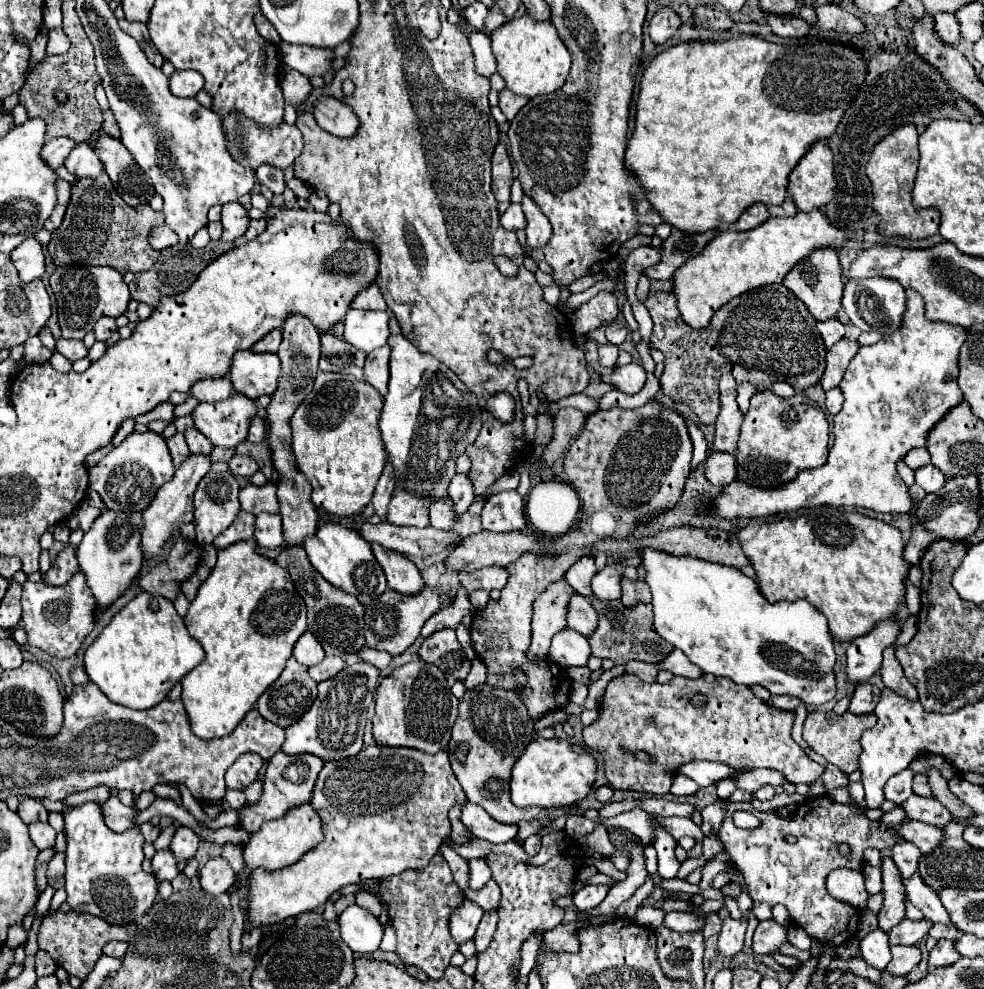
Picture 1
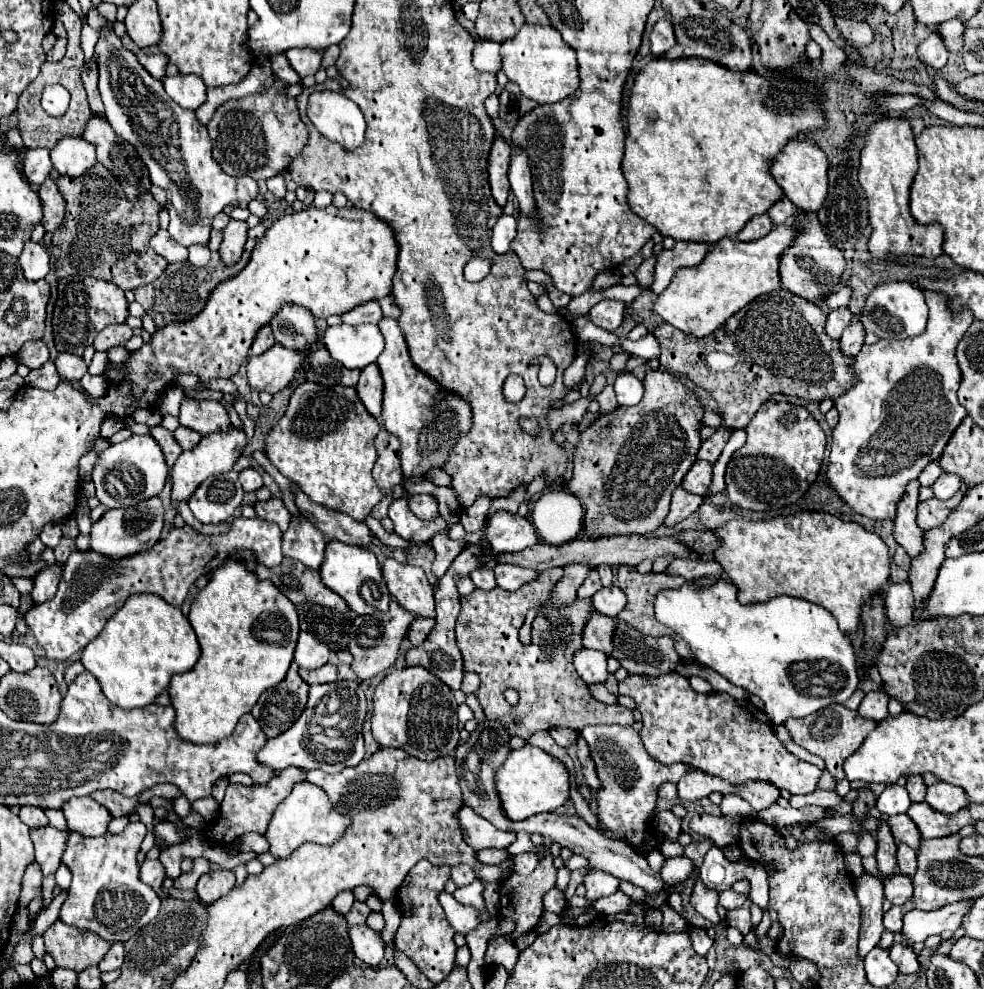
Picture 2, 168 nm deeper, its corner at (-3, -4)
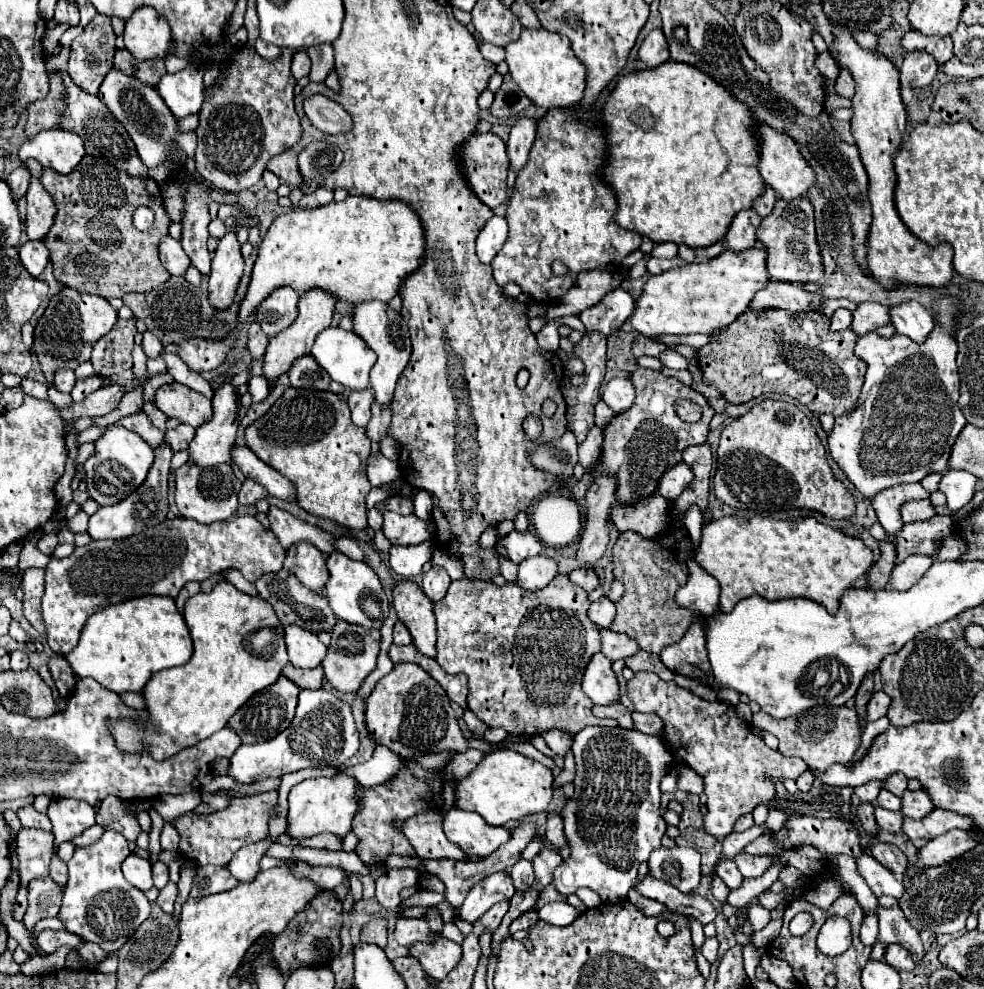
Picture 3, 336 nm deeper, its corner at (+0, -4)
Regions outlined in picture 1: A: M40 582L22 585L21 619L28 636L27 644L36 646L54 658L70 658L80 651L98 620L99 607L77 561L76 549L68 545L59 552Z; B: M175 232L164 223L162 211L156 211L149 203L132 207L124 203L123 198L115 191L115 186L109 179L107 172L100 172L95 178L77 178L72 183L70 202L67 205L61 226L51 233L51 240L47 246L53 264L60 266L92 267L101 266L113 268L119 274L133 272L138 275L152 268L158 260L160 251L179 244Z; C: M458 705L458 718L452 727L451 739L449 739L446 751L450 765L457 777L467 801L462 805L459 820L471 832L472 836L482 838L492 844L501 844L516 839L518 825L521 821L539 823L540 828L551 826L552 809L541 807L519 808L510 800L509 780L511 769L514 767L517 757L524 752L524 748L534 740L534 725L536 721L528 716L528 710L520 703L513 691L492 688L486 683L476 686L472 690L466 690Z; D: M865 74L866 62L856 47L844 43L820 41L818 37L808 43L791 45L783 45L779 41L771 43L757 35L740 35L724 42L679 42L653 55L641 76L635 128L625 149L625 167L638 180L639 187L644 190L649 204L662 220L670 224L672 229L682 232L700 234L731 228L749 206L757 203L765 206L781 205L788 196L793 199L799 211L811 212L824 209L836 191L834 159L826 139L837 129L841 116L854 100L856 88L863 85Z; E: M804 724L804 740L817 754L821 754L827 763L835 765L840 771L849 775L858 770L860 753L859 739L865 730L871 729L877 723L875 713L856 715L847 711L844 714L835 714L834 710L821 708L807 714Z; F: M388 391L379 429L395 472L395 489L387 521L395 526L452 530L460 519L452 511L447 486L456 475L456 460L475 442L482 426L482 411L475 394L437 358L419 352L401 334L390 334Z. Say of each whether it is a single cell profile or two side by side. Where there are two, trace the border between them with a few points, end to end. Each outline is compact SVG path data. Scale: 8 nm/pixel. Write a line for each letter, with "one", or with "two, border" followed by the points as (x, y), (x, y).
A: two, border (79, 568), (61, 585), (40, 582)
B: two, border (164, 223), (157, 225), (147, 237), (148, 243), (155, 250), (159, 251)
C: two, border (468, 802), (478, 804), (496, 821), (515, 823), (517, 825)
D: two, border (825, 141), (817, 139), (796, 162), (787, 177), (786, 192), (789, 195)
E: one
F: two, border (446, 496), (436, 497), (427, 506), (429, 525)

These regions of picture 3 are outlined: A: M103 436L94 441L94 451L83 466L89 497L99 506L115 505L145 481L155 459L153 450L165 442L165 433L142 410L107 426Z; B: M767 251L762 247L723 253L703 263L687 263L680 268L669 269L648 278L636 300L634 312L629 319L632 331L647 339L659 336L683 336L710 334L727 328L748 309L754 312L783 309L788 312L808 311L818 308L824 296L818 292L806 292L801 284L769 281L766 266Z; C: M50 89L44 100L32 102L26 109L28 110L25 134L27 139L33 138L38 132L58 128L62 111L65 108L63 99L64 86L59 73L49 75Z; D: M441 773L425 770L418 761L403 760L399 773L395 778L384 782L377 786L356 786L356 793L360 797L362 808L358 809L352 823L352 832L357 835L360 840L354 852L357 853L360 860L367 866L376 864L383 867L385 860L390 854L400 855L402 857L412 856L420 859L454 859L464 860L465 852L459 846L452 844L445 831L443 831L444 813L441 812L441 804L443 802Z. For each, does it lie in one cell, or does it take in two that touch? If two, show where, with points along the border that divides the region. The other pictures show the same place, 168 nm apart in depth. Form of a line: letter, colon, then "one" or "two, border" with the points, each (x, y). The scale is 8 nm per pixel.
A: two, border (117, 424), (140, 435), (154, 448)
B: two, border (769, 282), (750, 299), (749, 308)
C: one
D: two, border (440, 811), (426, 810), (419, 812), (411, 815), (400, 825), (402, 833), (416, 855)

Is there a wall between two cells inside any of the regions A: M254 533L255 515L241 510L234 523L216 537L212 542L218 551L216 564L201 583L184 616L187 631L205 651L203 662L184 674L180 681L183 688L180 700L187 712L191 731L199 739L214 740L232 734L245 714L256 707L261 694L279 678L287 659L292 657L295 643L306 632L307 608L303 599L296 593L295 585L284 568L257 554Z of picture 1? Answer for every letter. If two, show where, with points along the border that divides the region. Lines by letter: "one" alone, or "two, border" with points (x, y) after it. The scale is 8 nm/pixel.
A: two, border (253, 539), (236, 541), (218, 551)

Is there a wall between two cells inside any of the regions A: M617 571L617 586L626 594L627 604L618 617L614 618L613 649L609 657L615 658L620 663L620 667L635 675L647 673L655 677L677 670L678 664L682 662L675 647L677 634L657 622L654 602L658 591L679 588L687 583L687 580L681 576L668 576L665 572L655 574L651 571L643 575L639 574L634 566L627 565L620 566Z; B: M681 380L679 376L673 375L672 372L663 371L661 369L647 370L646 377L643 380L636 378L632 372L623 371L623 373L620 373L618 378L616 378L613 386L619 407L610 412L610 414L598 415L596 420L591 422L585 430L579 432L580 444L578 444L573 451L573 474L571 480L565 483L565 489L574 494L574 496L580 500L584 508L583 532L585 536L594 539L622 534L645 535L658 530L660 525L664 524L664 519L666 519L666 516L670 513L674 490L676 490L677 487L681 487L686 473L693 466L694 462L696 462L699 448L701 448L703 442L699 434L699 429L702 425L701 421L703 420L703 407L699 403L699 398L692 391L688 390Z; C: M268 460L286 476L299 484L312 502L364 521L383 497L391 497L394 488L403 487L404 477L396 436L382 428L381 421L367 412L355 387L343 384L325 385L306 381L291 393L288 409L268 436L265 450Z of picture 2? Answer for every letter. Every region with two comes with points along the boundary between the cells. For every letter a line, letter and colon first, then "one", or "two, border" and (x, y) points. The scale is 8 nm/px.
A: two, border (617, 618), (627, 622), (645, 635), (669, 635), (675, 639)
B: two, border (643, 380), (643, 393), (639, 401), (634, 405), (619, 406)
C: two, border (382, 428), (374, 436), (373, 440), (377, 460), (371, 469), (371, 478), (383, 496)

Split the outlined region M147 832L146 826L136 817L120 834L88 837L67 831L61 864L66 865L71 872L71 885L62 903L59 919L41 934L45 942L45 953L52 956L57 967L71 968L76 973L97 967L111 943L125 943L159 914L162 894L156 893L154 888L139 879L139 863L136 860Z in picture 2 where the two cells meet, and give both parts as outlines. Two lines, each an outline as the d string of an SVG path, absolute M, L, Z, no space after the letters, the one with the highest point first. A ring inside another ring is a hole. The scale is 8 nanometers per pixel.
M136 817L120 834L107 833L104 836L88 837L79 835L78 832L67 831L66 848L61 864L66 865L71 872L71 885L66 900L62 903L59 920L81 930L92 931L111 943L125 943L150 924L159 914L162 894L156 893L154 888L139 879L139 863L136 856L141 852L141 844L147 832L146 826Z
M59 919L41 936L45 942L45 953L52 956L56 966L71 968L76 973L97 967L111 946L111 942L94 932L70 926Z

